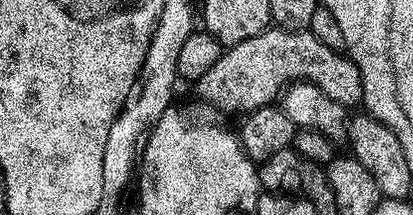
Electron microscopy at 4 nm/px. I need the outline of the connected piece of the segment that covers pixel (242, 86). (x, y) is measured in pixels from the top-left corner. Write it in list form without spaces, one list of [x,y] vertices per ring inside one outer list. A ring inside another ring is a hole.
[[[269,26],[262,34],[254,34],[254,38],[246,38],[246,42],[231,45],[218,62],[214,62],[213,68],[202,74],[198,88],[217,109],[247,114],[269,107],[275,101],[272,99],[275,96],[277,99],[282,89],[293,82],[318,86],[345,106],[359,105],[362,98],[362,74],[358,74],[358,66],[354,66],[348,55],[322,46],[311,30],[291,32],[275,26]]]

